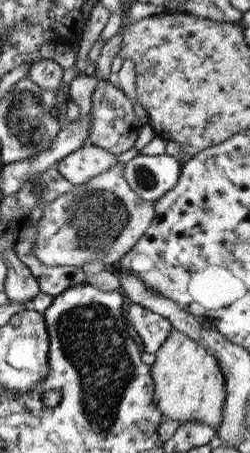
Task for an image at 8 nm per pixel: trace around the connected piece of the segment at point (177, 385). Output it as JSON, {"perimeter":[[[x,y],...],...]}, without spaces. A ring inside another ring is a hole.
{"perimeter":[[[171,328],[154,352],[154,362],[150,366],[154,383],[153,401],[162,418],[169,421],[199,422],[213,432],[221,425],[225,403],[224,374],[212,357],[198,341]]]}

